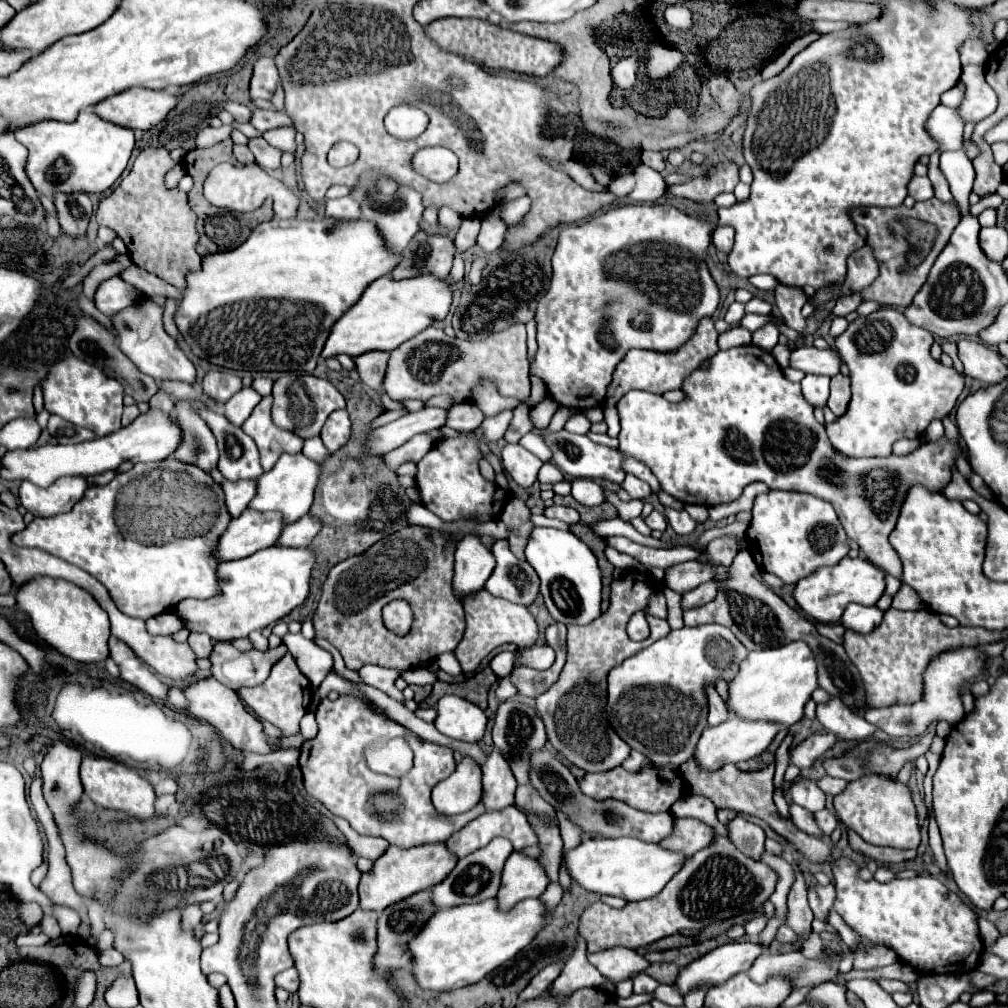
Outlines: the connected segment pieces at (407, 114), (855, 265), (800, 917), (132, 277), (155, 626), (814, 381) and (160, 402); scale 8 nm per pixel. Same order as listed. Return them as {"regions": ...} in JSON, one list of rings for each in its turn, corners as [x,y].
{"regions":[[[[407,104],[393,108],[384,119],[387,132],[400,139],[418,137],[425,131],[428,123],[429,118],[421,112],[421,109],[407,106]]],[[[869,246],[859,248],[857,252],[853,252],[847,260],[847,276],[843,282],[843,290],[841,294],[853,294],[863,290],[865,286],[869,286],[875,278],[877,278],[877,262],[869,250]]],[[[797,872],[795,874],[795,884],[791,886],[791,892],[787,896],[787,916],[785,916],[785,924],[795,932],[795,934],[803,934],[803,932],[811,932],[811,922],[813,922],[813,912],[807,904],[807,888],[805,888],[805,880],[803,874]]],[[[131,264],[129,268],[125,268],[123,272],[119,272],[119,276],[129,282],[131,286],[135,286],[137,290],[145,292],[147,296],[173,296],[175,300],[181,298],[181,290],[173,288],[171,284],[165,284],[161,278],[157,278],[155,274],[143,270],[143,268],[137,268],[135,264]]],[[[171,612],[151,616],[149,620],[145,620],[145,624],[149,628],[149,634],[165,634],[165,636],[169,636],[169,634],[173,634],[173,632],[183,628],[183,622]]],[[[807,374],[801,380],[803,386],[803,396],[811,406],[825,406],[829,398],[829,376],[817,376],[817,374]]],[[[159,390],[157,392],[157,394],[155,394],[151,398],[151,402],[149,402],[149,405],[150,405],[150,407],[161,408],[161,410],[163,410],[163,412],[170,413],[174,406],[174,403],[170,399],[170,397],[167,396],[167,394],[165,394],[164,392],[161,392],[161,390]]]]}

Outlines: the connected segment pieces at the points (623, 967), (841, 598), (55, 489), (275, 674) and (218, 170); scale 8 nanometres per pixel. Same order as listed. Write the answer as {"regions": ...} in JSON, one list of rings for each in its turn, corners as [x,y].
{"regions":[[[[623,946],[595,952],[595,954],[587,954],[587,960],[611,982],[629,980],[635,974],[649,968],[649,962],[641,954],[637,954],[635,950],[623,948]]],[[[847,556],[839,564],[819,568],[811,576],[799,580],[793,590],[793,598],[799,604],[799,608],[815,622],[835,624],[839,622],[847,604],[857,602],[857,604],[873,606],[881,598],[883,590],[885,590],[885,572],[881,568],[877,568],[869,560]]],[[[65,476],[59,478],[51,488],[39,488],[31,482],[23,482],[19,488],[19,500],[25,506],[25,510],[29,510],[33,516],[41,516],[41,518],[49,518],[55,514],[66,513],[85,496],[87,488],[91,484],[87,484],[85,478],[77,478],[77,476]]],[[[291,654],[283,656],[273,668],[269,678],[253,688],[241,688],[239,696],[245,700],[245,704],[249,708],[253,708],[253,712],[261,718],[267,720],[271,724],[275,724],[277,728],[283,730],[285,736],[291,736],[295,732],[299,732],[299,722],[305,716],[305,712],[309,710],[311,704],[311,696],[313,696],[313,686],[311,682],[299,672],[295,660]]],[[[223,162],[215,166],[207,180],[205,180],[205,198],[219,208],[227,208],[233,212],[251,212],[261,206],[261,202],[271,196],[273,198],[273,210],[279,218],[293,218],[297,212],[297,196],[285,188],[285,184],[273,176],[269,176],[261,166],[247,164],[247,166],[233,166],[229,162]]]]}

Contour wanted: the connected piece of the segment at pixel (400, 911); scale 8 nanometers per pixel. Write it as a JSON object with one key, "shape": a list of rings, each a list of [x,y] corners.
{"shape":[[[417,892],[407,900],[391,904],[379,914],[377,922],[377,956],[375,956],[375,970],[397,970],[397,968],[411,968],[411,954],[405,950],[407,942],[423,928],[429,916],[435,912],[429,892]]]}

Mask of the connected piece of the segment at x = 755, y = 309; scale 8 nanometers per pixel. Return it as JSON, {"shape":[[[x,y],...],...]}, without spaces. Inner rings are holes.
{"shape":[[[757,297],[752,298],[749,302],[745,304],[745,313],[757,313],[768,315],[772,312],[772,305],[765,300],[759,299]]]}

